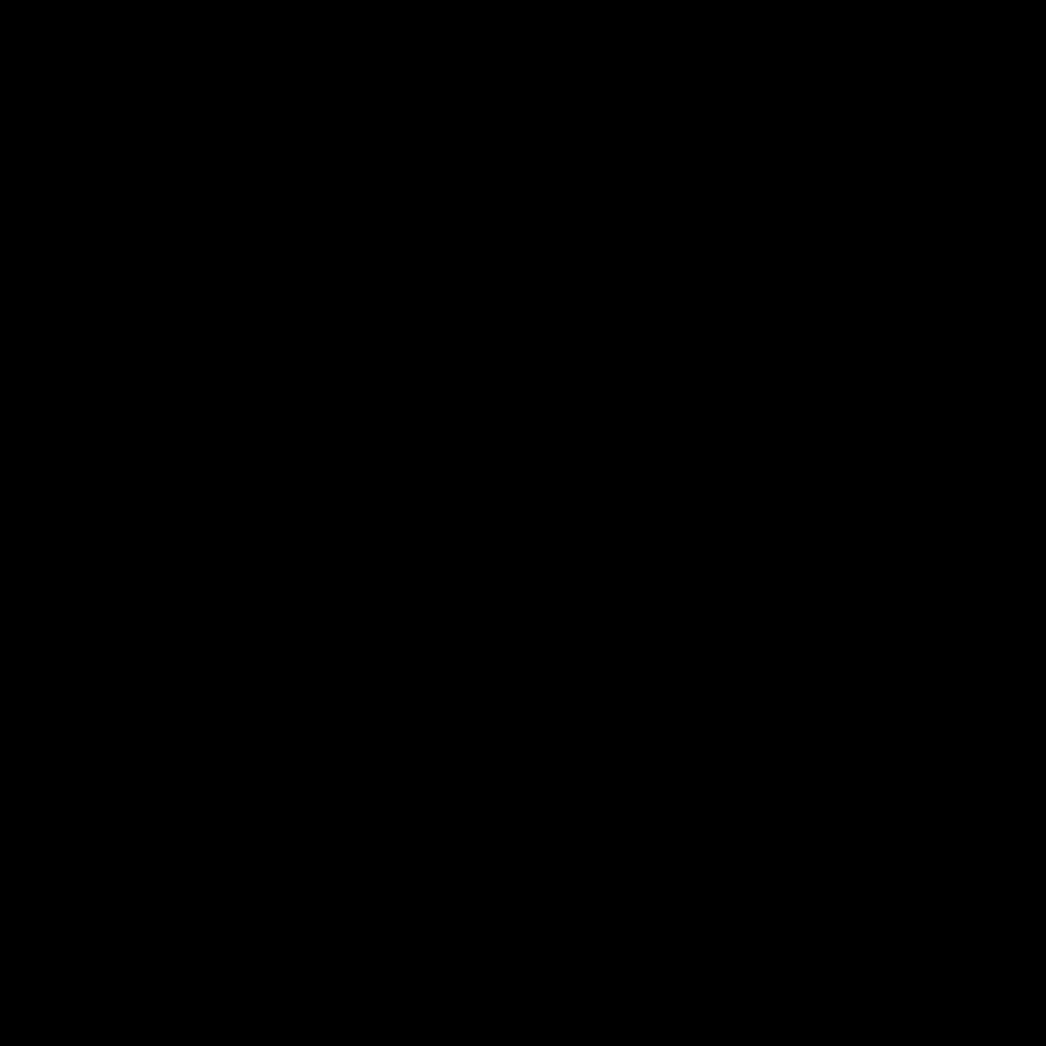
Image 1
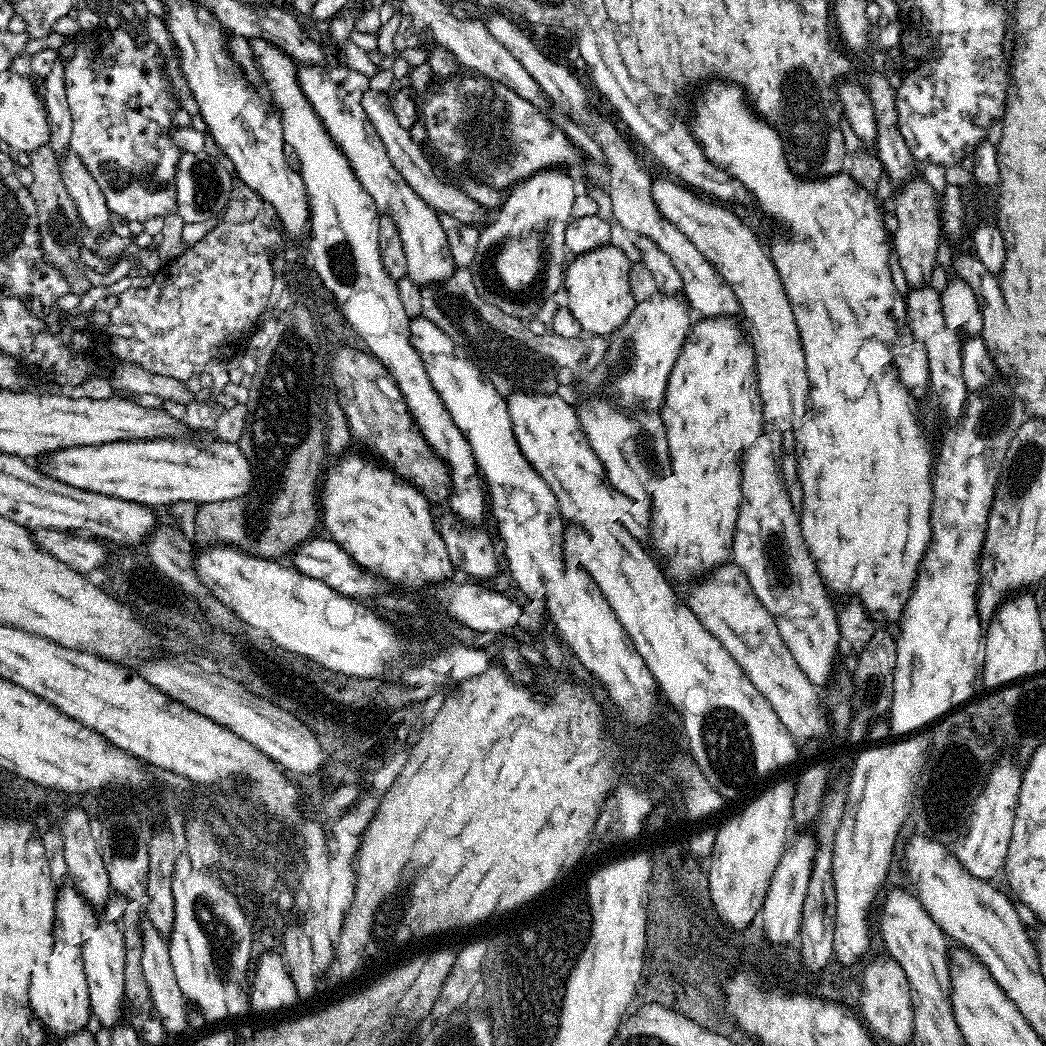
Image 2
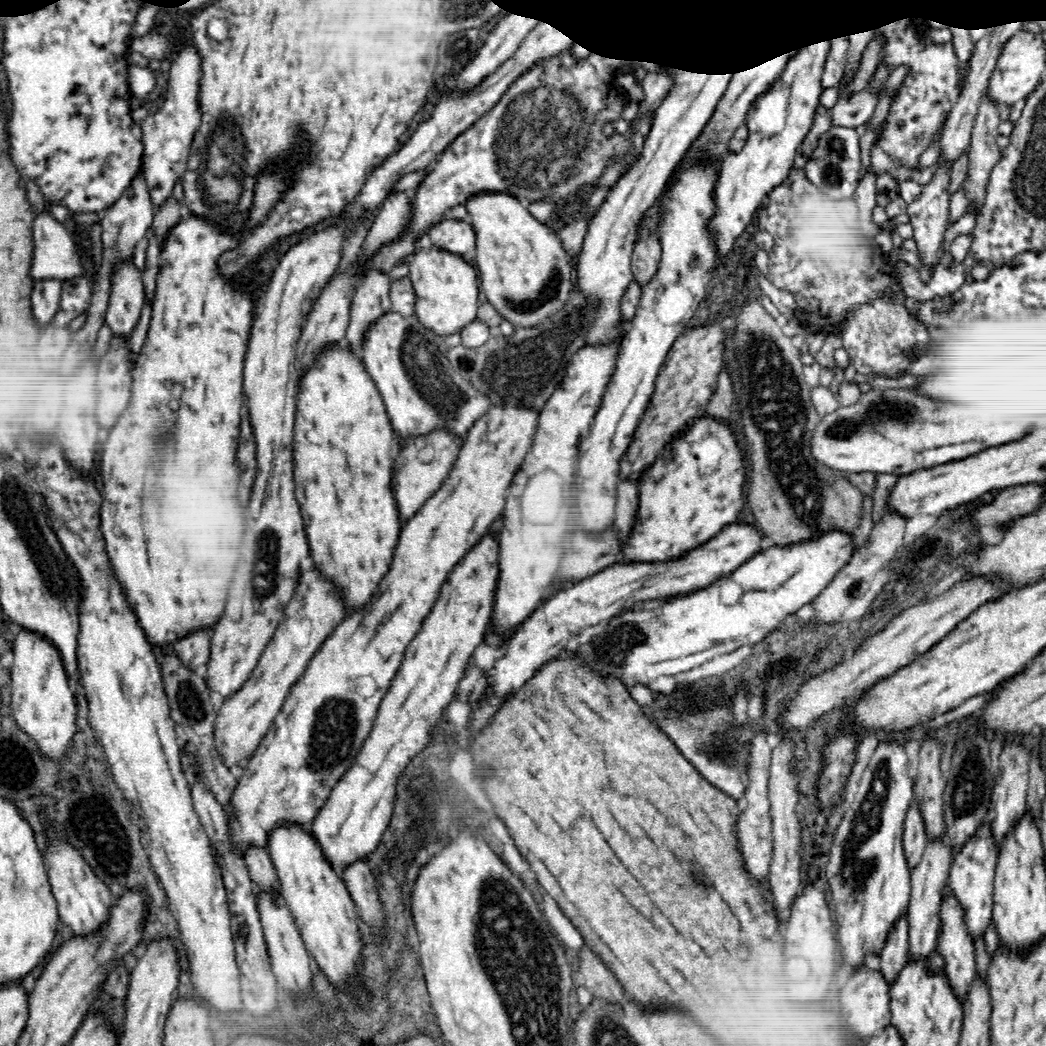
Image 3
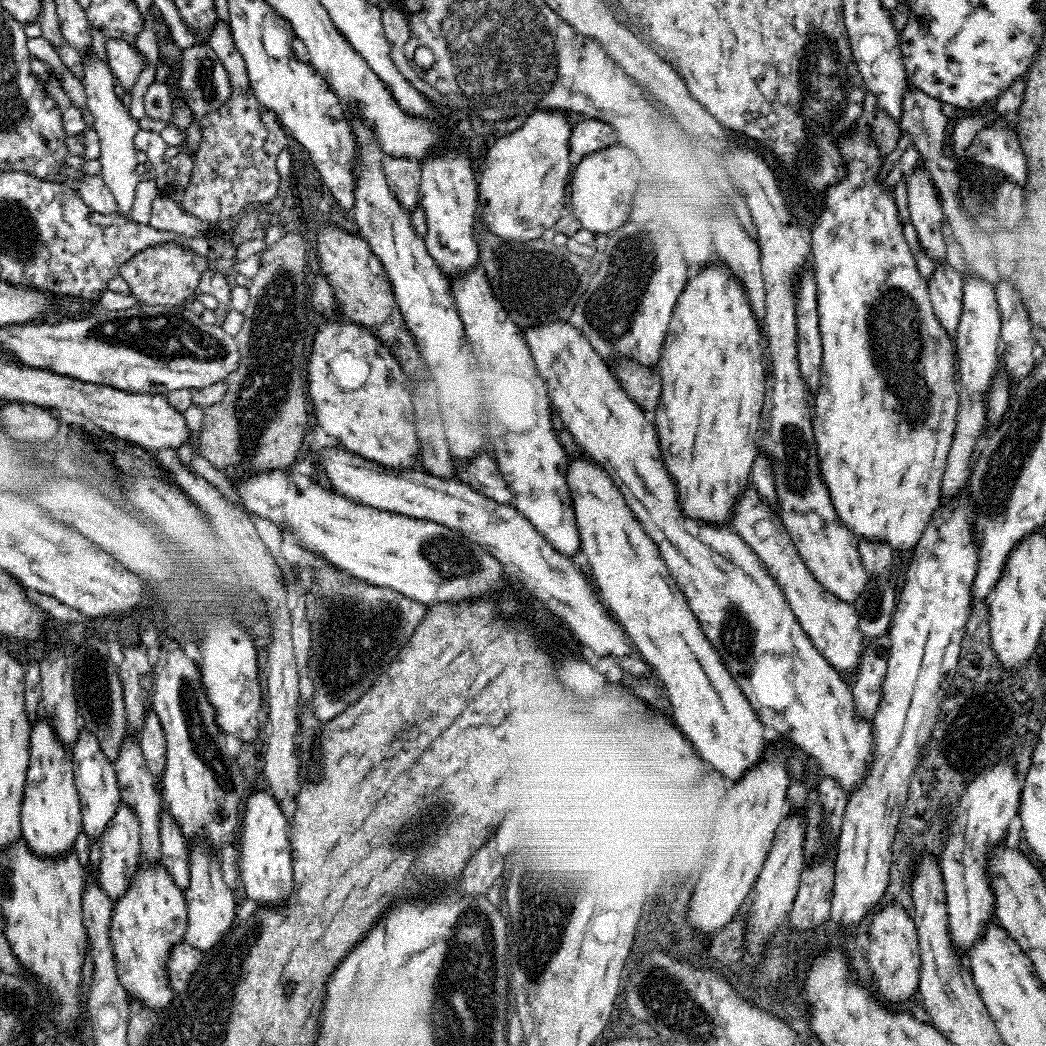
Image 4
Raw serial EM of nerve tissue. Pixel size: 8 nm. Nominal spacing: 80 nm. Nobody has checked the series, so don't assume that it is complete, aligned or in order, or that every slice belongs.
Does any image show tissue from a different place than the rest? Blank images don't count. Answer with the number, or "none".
none

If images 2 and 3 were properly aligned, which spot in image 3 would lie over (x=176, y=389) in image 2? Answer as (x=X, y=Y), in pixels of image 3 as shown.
(x=873, y=363)

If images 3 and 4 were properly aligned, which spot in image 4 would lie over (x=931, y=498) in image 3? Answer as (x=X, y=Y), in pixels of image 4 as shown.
(x=126, y=421)

